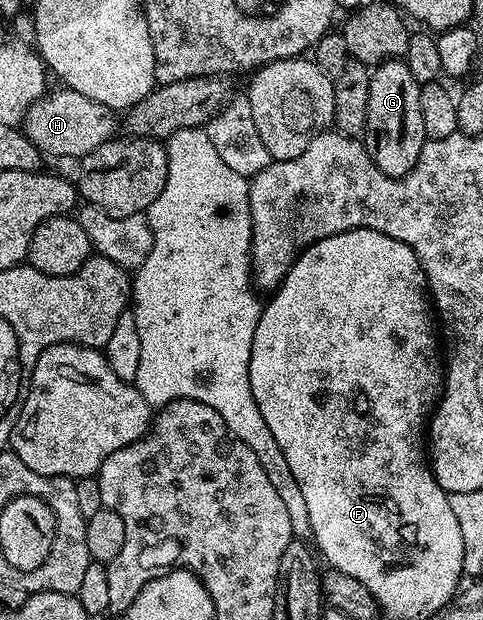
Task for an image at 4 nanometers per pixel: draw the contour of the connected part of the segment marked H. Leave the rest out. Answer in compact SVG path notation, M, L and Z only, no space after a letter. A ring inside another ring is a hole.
M59 89L53 94L52 91L45 92L34 104L30 104L22 121L25 136L40 149L41 155L79 160L94 152L94 148L117 137L117 111L106 108L106 104L98 104L98 100L90 100L90 96L82 96L82 92Z

